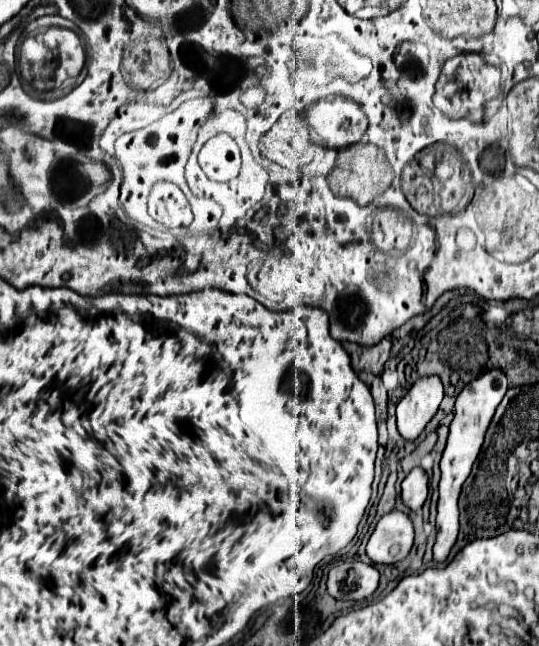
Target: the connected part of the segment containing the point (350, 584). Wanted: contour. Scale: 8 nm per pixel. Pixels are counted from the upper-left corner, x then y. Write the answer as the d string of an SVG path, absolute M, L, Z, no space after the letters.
M361 561L355 563L339 563L331 567L327 579L327 593L335 599L351 599L361 601L373 595L379 585L379 571L375 565L365 565Z

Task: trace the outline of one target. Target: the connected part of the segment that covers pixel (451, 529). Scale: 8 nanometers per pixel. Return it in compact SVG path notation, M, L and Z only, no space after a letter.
M487 371L481 377L477 377L475 381L471 381L459 395L455 401L455 417L451 421L451 429L449 429L449 439L447 439L447 447L443 451L441 457L441 481L439 481L439 501L437 501L437 541L433 545L433 561L435 563L443 563L451 551L451 547L455 545L457 533L459 533L459 509L457 509L457 499L461 493L461 485L465 483L465 479L471 473L471 467L479 455L479 449L483 445L483 437L487 431L487 425L497 409L497 405L501 403L505 391L509 389L509 381L505 377L503 371Z

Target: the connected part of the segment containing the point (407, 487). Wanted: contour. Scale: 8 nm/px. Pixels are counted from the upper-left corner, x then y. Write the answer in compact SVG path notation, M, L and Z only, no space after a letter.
M415 467L401 483L401 499L411 511L419 511L429 495L427 475L421 467Z

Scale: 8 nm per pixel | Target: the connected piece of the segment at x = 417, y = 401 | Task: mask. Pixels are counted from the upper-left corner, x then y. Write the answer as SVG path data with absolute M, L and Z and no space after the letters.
M421 377L397 403L397 429L405 441L415 441L433 419L443 399L439 377Z

